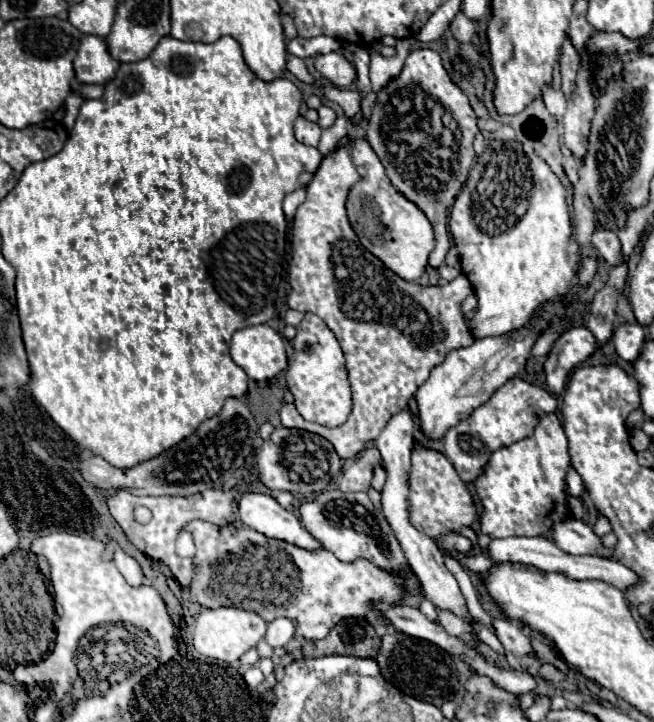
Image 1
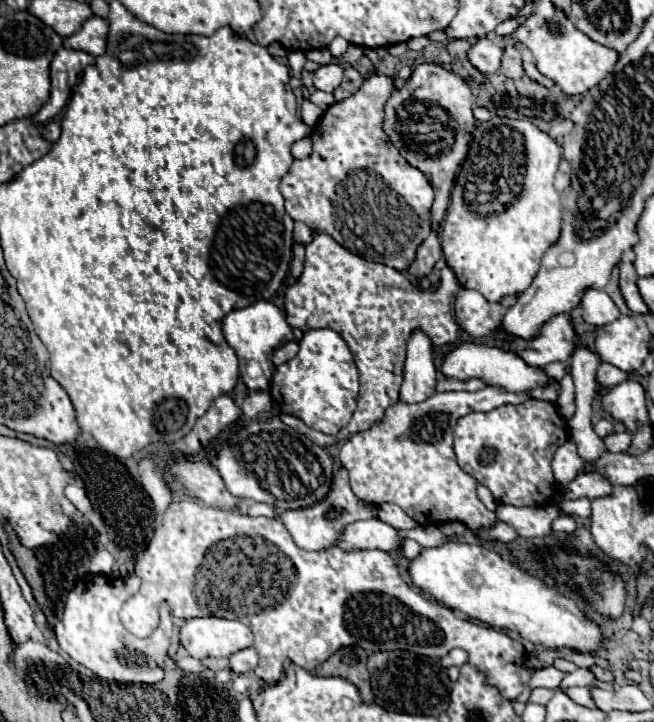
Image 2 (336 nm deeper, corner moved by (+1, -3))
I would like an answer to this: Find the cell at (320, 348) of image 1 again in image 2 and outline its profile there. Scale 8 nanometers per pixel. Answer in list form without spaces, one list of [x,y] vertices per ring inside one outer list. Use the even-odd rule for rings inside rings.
[[[331,328],[307,330],[299,342],[299,354],[275,368],[271,382],[273,404],[283,414],[301,418],[309,428],[323,434],[337,434],[345,428],[357,408],[359,374],[345,340]]]

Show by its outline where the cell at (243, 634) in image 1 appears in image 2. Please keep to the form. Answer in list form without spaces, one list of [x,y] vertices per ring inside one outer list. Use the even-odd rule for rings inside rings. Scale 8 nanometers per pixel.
[[[191,618],[181,628],[181,646],[193,658],[223,658],[253,646],[253,632],[237,620]]]

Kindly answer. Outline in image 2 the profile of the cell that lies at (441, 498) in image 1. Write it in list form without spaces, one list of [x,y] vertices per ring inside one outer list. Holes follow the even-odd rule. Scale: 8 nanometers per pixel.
[[[549,380],[547,384],[525,390],[525,392],[507,392],[505,388],[487,386],[487,388],[477,390],[477,392],[443,392],[443,394],[435,394],[435,396],[427,398],[427,402],[419,402],[419,404],[411,404],[411,406],[407,406],[403,402],[397,402],[395,406],[391,406],[385,412],[383,422],[379,422],[371,430],[353,434],[343,444],[339,458],[341,458],[343,468],[349,472],[349,484],[351,484],[353,494],[363,502],[371,502],[375,506],[383,504],[383,502],[393,502],[393,504],[401,506],[403,512],[407,516],[411,516],[421,526],[429,526],[429,524],[439,526],[439,524],[457,520],[457,522],[463,522],[471,530],[491,528],[497,522],[497,516],[493,512],[489,512],[483,506],[483,502],[477,498],[475,478],[471,478],[469,474],[463,474],[463,470],[459,470],[459,466],[455,462],[455,454],[451,450],[455,424],[461,416],[465,416],[469,412],[489,412],[489,410],[495,410],[503,404],[521,404],[529,398],[545,400],[545,402],[555,404],[557,396],[559,396],[559,382]]]

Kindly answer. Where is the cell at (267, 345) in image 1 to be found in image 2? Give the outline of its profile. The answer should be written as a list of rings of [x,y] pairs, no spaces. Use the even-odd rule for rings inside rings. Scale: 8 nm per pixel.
[[[255,302],[243,310],[233,310],[223,320],[223,336],[229,342],[229,346],[239,356],[239,370],[241,378],[247,384],[251,392],[255,390],[269,390],[271,378],[273,378],[273,350],[283,346],[285,342],[293,340],[291,326],[285,322],[281,310],[271,302]]]

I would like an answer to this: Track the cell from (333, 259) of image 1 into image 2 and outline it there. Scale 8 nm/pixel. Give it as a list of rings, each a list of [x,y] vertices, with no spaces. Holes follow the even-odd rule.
[[[313,228],[313,240],[305,246],[305,260],[303,260],[303,272],[297,278],[297,282],[287,290],[285,294],[285,312],[287,312],[287,322],[291,328],[299,328],[299,330],[311,330],[311,328],[331,328],[335,332],[339,332],[339,336],[347,342],[347,346],[353,352],[353,360],[357,364],[359,370],[359,400],[357,400],[357,410],[353,414],[353,420],[335,436],[327,436],[323,432],[317,432],[313,428],[309,428],[303,420],[299,420],[297,416],[291,414],[281,414],[281,422],[291,426],[293,430],[299,430],[301,434],[305,434],[307,438],[311,438],[315,444],[319,446],[331,446],[337,444],[341,440],[347,440],[349,436],[357,434],[357,432],[365,432],[369,428],[373,428],[375,424],[379,424],[385,416],[385,410],[399,400],[399,386],[403,382],[403,364],[405,364],[405,354],[407,354],[407,342],[411,332],[421,330],[429,336],[433,348],[445,346],[445,344],[453,344],[459,340],[461,328],[457,326],[453,312],[451,312],[451,300],[455,298],[455,294],[461,290],[455,274],[451,268],[443,268],[441,270],[441,286],[437,290],[421,290],[415,284],[411,284],[403,272],[383,266],[383,264],[375,264],[375,262],[367,262],[361,256],[351,254],[349,250],[345,250],[341,244],[337,244],[327,232],[315,230]]]

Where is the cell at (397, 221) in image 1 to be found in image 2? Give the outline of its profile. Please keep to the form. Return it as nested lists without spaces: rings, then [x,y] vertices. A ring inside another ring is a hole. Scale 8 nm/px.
[[[371,76],[353,96],[329,106],[311,132],[311,156],[293,162],[281,180],[281,194],[285,198],[285,210],[293,220],[301,220],[307,226],[331,234],[343,248],[365,260],[379,262],[395,270],[407,270],[417,256],[417,248],[431,232],[429,216],[433,188],[419,170],[403,162],[399,152],[391,146],[391,142],[387,142],[387,136],[383,134],[383,106],[391,92],[391,78]]]

